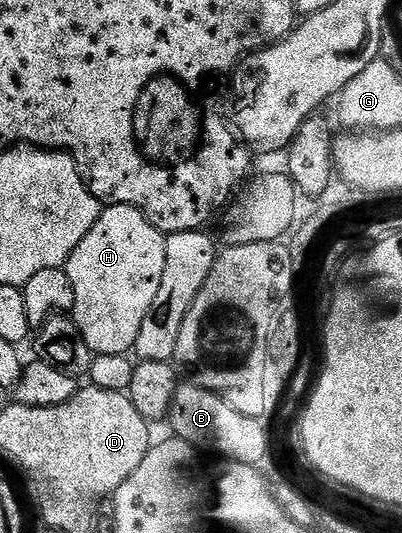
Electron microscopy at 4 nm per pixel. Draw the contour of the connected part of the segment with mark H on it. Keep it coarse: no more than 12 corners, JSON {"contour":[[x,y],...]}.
{"contour":[[112,204],[68,258],[73,319],[125,356],[165,274],[167,236]]}

